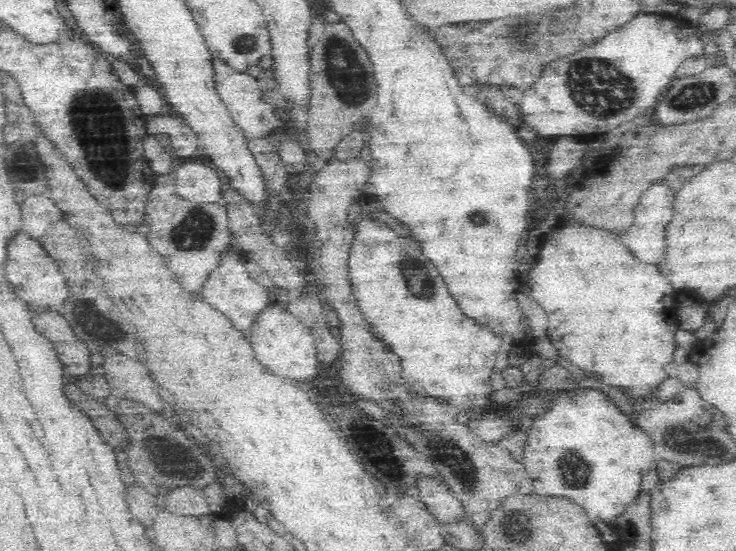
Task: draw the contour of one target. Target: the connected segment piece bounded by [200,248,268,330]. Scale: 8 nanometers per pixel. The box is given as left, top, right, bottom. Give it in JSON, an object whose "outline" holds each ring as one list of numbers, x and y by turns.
{"outline":[[231,248,231,250,230,254,222,256,218,268,208,276,208,280,206,280,206,284,204,284,204,288,202,288,200,294,202,294,202,298,204,298,206,304,210,304,212,308,216,308,218,312,222,312,230,320,232,328,246,330,254,322,254,318,258,316,258,312,264,310,264,306,268,304,268,298,266,298,264,287,260,286,258,282,254,282,250,278,252,275,246,272,246,266,240,264,240,262,244,262,241,261,240,252,234,248]]}

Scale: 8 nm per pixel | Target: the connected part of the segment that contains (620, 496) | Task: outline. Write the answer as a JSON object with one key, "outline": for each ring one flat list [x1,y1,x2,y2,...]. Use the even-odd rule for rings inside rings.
{"outline":[[592,388,582,390,578,398,562,394,550,412,532,419,522,462,534,493,542,496,550,496,552,492,554,495,566,494,584,506,592,522,612,525,615,518,638,496,642,476,654,462,654,444,642,430,634,428,632,422,608,398],[558,470,562,470,563,474,558,474],[582,470,587,475,590,473,586,486,586,475,582,478,578,474]]}

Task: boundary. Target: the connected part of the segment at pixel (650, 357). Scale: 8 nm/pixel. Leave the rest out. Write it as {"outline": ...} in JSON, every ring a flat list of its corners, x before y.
{"outline":[[570,224,570,226,564,226,560,230,550,232,546,236,546,240,542,242,542,250,536,258,534,268,530,270,530,286,532,286,532,296,536,298,536,302,540,306,544,306,544,310,548,314,549,338,551,342,558,344,556,350,558,350,560,356,564,360,568,360,570,364,578,366,588,378,596,378,606,386,616,386,616,388,620,388,620,392,641,400,640,396,654,394,658,390,658,386,668,380,668,374,666,374,664,366,674,362,674,352,676,352,676,340,674,338,676,338,676,331,679,329,678,322,676,324,677,318,674,318,676,315,676,300,674,300,674,290,670,290,670,284,664,278,658,278,656,266,640,264,630,254,630,250,624,244,620,244,620,240,616,236,616,234,610,234,606,230,598,230,598,228,592,227,584,228,584,226,578,226,578,224]]}

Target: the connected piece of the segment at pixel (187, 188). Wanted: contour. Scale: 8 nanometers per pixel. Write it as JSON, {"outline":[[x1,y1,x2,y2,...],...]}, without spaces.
{"outline":[[198,159,184,163,175,173,175,192,180,198,194,203,221,202,219,192,222,188,222,178,217,171,199,163]]}

